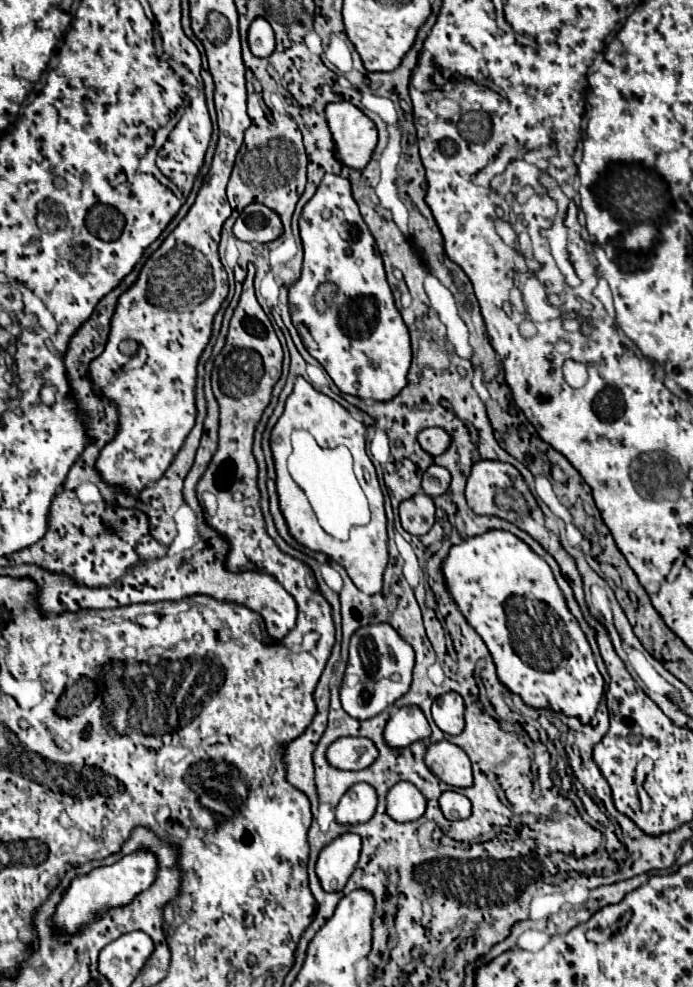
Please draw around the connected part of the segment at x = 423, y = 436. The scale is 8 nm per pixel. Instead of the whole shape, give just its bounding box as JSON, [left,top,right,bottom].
[418,428,452,456]

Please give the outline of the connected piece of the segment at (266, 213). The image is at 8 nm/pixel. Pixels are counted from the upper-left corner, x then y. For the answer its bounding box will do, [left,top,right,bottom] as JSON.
[232,202,282,242]

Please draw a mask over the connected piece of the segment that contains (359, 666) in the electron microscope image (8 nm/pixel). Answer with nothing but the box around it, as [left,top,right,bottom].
[340,624,414,720]

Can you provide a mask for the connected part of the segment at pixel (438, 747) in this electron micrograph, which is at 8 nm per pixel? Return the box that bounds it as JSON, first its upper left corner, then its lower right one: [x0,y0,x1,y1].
[424,740,472,788]

